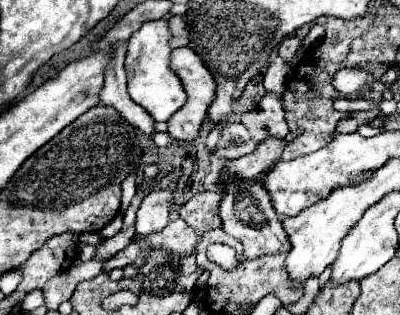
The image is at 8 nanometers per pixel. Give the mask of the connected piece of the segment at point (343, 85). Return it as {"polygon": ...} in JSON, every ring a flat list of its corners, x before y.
{"polygon":[[354,67,354,69,340,69,334,79,332,79,332,85,336,91,360,91,366,81,368,81,368,75,362,67]]}

